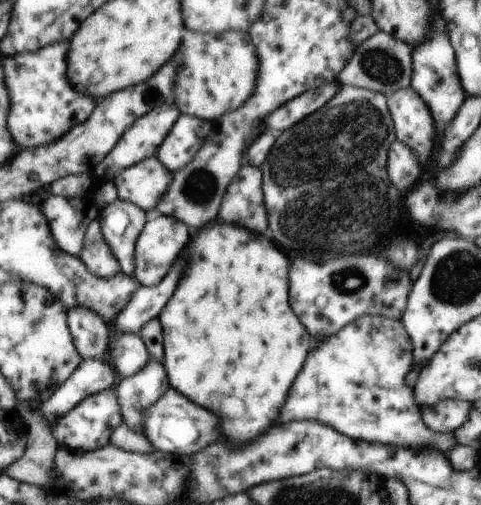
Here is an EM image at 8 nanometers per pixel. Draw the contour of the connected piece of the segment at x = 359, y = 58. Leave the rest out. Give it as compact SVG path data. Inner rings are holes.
M383 30L357 45L353 57L338 75L341 86L355 86L388 97L397 90L409 88L412 76L412 47L404 41L396 40Z

